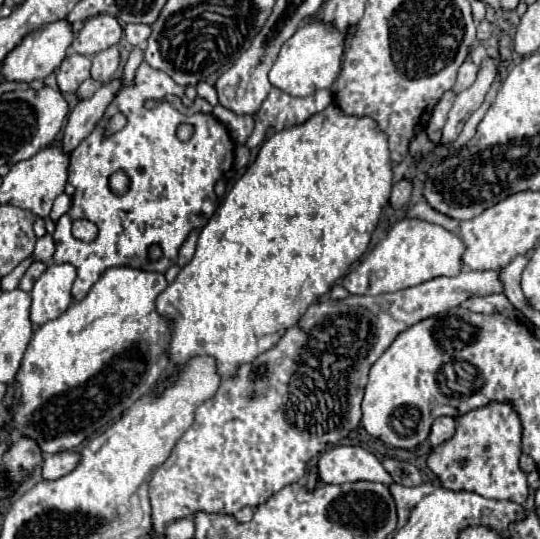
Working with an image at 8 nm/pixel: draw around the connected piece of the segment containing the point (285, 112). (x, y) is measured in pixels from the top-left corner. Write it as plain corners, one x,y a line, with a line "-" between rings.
276,87
268,93
260,109
254,113
255,127
248,138
246,145
249,148
255,148
262,144
268,127
274,127
276,131
282,131
284,127
304,123
310,115
326,109
332,101
332,91
322,89
316,91
310,97
298,99
292,97

